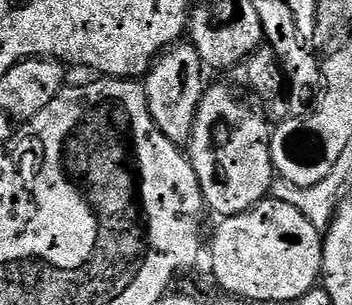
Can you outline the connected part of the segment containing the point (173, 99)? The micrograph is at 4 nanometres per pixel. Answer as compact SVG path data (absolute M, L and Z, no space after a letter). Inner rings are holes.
M177 43L163 50L151 62L150 72L143 82L150 115L158 131L181 147L187 146L194 131L194 121L206 88L203 73L206 73L206 66L200 60L196 48L190 43Z

